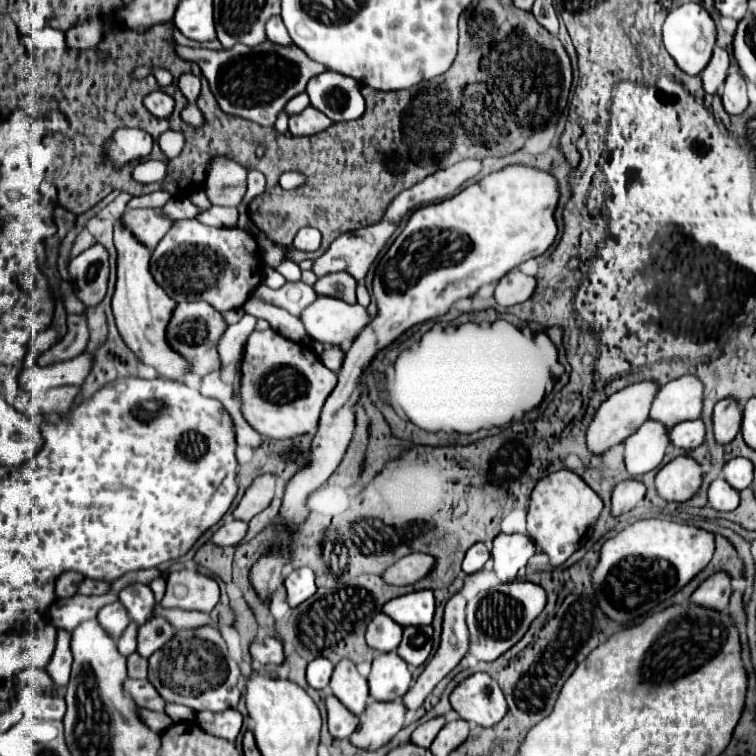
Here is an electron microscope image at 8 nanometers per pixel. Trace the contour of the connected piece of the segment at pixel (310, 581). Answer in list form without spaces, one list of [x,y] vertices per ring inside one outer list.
[[[301,567],[301,569],[291,571],[285,579],[285,589],[287,589],[287,603],[291,607],[301,605],[317,591],[313,571],[309,567]]]

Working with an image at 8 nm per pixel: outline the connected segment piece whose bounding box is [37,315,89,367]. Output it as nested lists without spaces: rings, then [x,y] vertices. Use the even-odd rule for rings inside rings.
[[[69,315],[67,317],[67,335],[59,343],[55,343],[49,351],[45,351],[39,357],[37,365],[47,367],[47,365],[55,365],[55,363],[73,359],[85,351],[87,343],[89,343],[87,319],[83,315]]]

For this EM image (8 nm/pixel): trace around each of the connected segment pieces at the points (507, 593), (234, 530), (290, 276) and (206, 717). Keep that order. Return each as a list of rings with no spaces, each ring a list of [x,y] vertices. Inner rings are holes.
[[[507,581],[479,591],[467,603],[467,625],[471,635],[469,651],[481,661],[495,661],[527,633],[531,621],[543,611],[543,607],[545,591],[531,581]]]
[[[229,521],[225,523],[215,535],[213,535],[213,543],[215,545],[237,545],[245,535],[247,535],[249,525],[245,521]]]
[[[285,261],[285,265],[279,265],[277,267],[277,271],[287,279],[287,281],[301,281],[301,269],[299,269],[299,265],[297,263],[293,263],[293,261]]]
[[[227,709],[221,713],[201,711],[197,715],[197,725],[209,735],[235,741],[235,737],[241,731],[241,713],[237,709]]]

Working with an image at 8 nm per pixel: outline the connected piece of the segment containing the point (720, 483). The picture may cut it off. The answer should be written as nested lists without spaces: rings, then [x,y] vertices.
[[[715,479],[709,487],[709,505],[717,511],[733,511],[739,507],[739,491],[733,489],[725,479]]]

